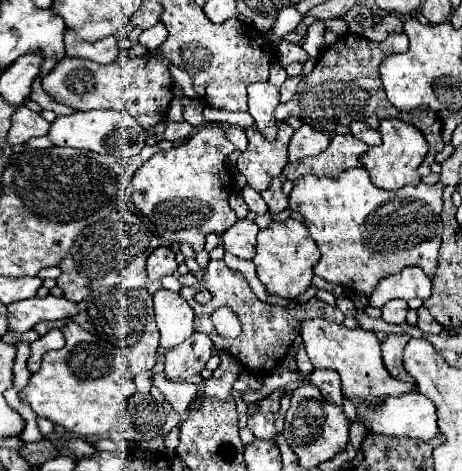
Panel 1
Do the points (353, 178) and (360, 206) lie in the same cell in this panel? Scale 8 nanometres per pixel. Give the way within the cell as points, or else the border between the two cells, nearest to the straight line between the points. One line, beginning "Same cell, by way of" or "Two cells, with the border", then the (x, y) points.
Same cell, by way of (354, 192)

